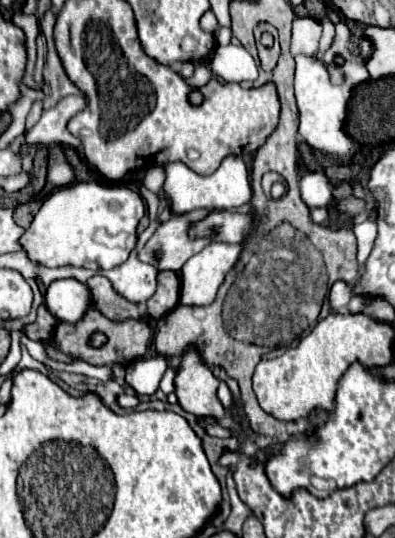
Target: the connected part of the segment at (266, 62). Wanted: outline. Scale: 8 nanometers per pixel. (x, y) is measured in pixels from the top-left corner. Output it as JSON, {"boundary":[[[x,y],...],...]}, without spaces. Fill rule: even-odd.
{"boundary":[[[274,41],[274,47],[266,49],[266,53],[264,53],[264,49],[258,45],[258,55],[260,55],[262,69],[264,69],[264,71],[272,71],[272,69],[276,67],[278,55],[280,55],[280,45],[278,45],[278,41]]]}

